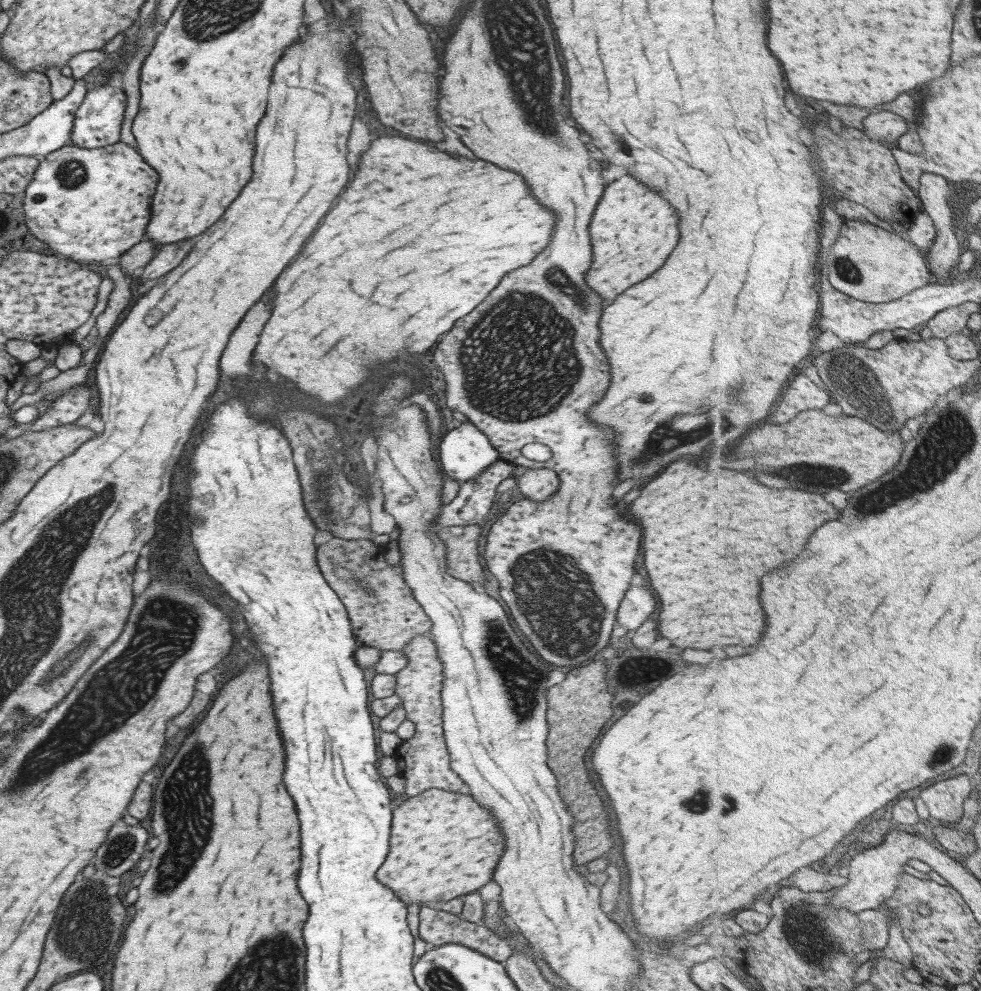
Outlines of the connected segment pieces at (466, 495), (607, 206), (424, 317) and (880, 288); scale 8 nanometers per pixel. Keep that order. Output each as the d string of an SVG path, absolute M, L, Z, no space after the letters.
M497 460L480 472L476 479L460 483L453 500L440 508L434 526L481 524L492 507L495 488L514 468L518 467L507 461Z
M621 176L604 187L601 198L591 215L589 222L589 240L591 245L591 262L584 272L585 284L595 291L603 300L615 298L635 282L647 278L653 274L663 260L669 256L673 246L677 244L677 216L665 200L655 196L649 188L645 188L641 182L637 182L631 176Z
M379 136L374 137L369 144L369 148L363 152L359 170L353 176L353 184L349 184L341 196L337 198L335 206L325 214L323 222L319 228L313 232L313 236L305 242L303 252L279 274L277 284L275 284L275 296L273 296L273 306L271 306L271 316L265 322L259 342L253 352L255 364L261 366L263 370L277 370L277 374L289 378L305 396L311 396L313 400L321 404L335 404L349 394L361 384L365 384L373 372L381 370L383 364L393 362L401 352L409 354L421 354L429 350L436 343L437 336L447 332L457 319L469 314L495 286L497 282L515 268L521 268L529 264L549 242L555 216L537 200L533 200L527 184L523 182L521 176L509 170L501 170L485 160L469 160L463 156L449 156L441 150L439 146L431 148L431 143L421 143L420 140L409 140L406 136Z
M847 219L837 242L821 251L820 261L823 274L827 274L837 290L868 303L886 303L937 280L926 253L926 250L897 233L892 234L867 221Z

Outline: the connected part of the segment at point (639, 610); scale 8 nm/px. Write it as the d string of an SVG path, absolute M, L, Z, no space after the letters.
M631 586L625 592L625 600L621 600L615 619L625 630L627 637L653 612L655 600L643 586Z

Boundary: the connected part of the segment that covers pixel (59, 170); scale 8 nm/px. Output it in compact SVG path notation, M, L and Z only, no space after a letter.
M117 142L103 148L77 148L67 144L44 156L21 193L25 228L47 248L59 252L61 256L57 257L77 263L116 262L124 252L145 238L155 186L157 174L153 168L149 168L141 160L141 155L126 144Z

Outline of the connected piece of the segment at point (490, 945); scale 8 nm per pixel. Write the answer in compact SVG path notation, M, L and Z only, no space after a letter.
M421 905L418 912L418 936L421 940L435 946L441 946L442 944L460 944L499 963L505 962L513 953L519 951L519 948L526 948L525 937L522 934L515 935L519 936L519 940L515 940L515 948L511 948L505 939L499 938L492 930L485 928L481 922L467 922L459 915L429 908L425 905Z

